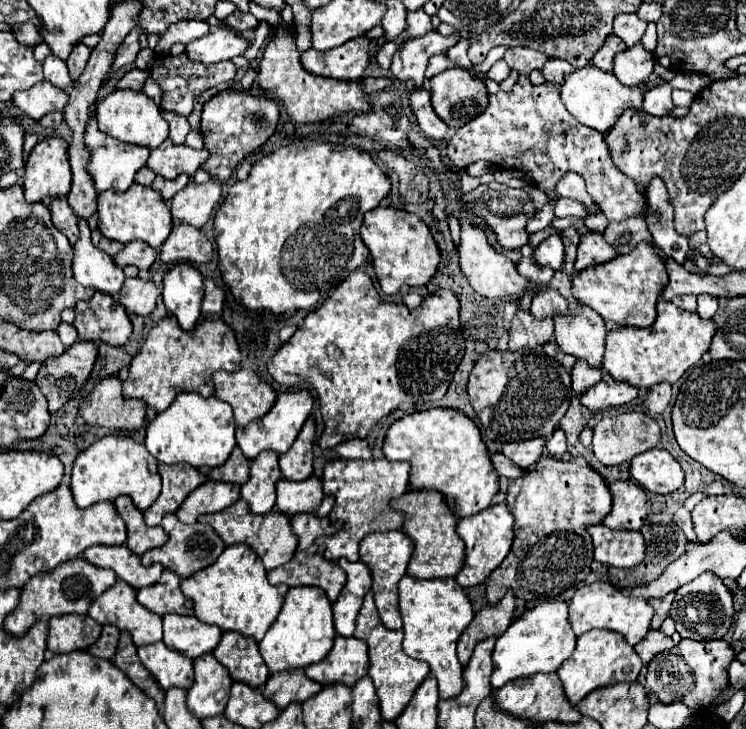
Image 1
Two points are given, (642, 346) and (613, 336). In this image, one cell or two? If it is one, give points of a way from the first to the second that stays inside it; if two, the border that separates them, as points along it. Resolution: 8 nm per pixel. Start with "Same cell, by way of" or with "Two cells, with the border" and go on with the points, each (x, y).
Same cell, by way of (627, 344)

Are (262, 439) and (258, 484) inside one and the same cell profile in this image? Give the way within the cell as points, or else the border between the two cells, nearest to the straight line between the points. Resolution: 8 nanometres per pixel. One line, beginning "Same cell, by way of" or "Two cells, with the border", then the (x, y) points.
Two cells, with the border (251, 461), (254, 458), (256, 458), (256, 456), (258, 456), (260, 452), (263, 452), (264, 450), (271, 450), (277, 452), (279, 455)

